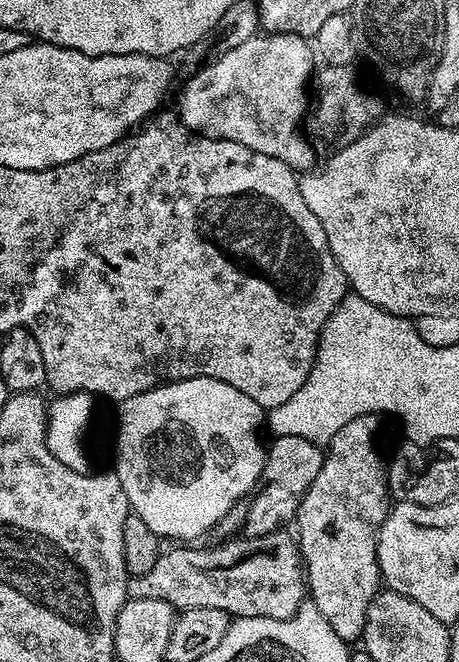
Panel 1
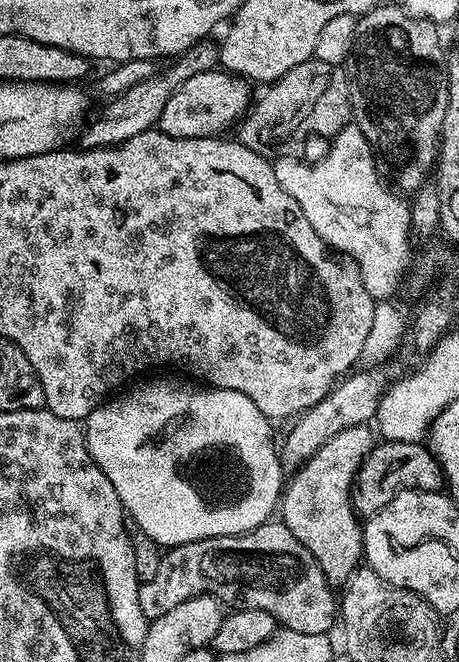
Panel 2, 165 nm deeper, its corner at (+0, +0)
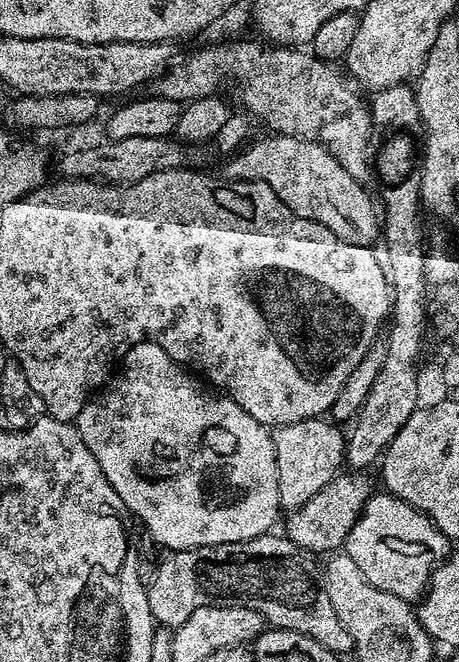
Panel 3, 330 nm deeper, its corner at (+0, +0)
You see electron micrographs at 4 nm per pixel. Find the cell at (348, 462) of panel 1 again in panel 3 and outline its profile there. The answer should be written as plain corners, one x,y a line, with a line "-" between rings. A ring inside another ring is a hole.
324,418
290,422
271,429
278,462
278,498
281,509
291,510
310,502
310,498
314,498
314,494
318,494
318,490
322,490
322,486
326,486
326,482
330,482
341,471
345,463
346,436
339,430
335,423

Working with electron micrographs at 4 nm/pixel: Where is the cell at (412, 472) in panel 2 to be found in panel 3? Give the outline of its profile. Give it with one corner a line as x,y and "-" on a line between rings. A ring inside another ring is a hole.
344,470
335,476
310,502
291,509
287,513
288,529
286,535
290,542
300,548
307,548
313,554
332,554
345,547
348,535
356,524
356,519
364,511
366,502
374,494
372,480
360,470

